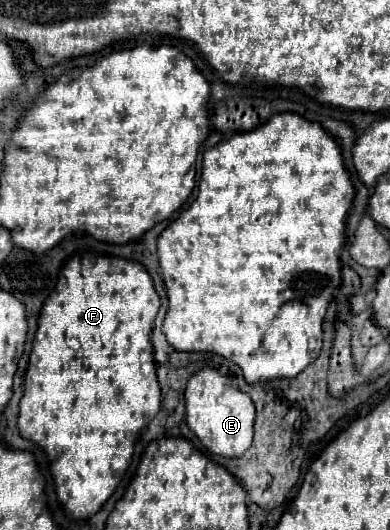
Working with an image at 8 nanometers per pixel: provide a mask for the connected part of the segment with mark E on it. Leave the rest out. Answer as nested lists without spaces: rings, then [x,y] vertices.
[[[203,367],[187,381],[185,387],[185,419],[189,429],[199,437],[199,441],[215,455],[239,457],[243,455],[253,439],[255,407],[247,393],[239,391],[231,377],[221,375],[213,367]]]

